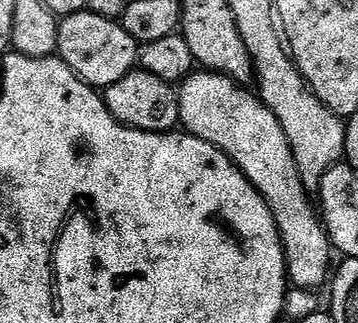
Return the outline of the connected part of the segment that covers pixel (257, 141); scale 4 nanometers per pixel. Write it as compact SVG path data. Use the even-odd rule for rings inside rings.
M195 71L181 82L177 94L178 120L181 128L192 134L193 137L199 137L212 143L212 147L216 147L221 153L228 155L232 164L249 179L252 187L256 187L256 191L260 191L260 195L268 203L268 207L272 211L272 219L276 219L276 227L280 231L280 239L286 256L286 275L289 284L295 289L321 290L321 285L325 286L332 277L330 237L326 233L326 226L322 224L315 202L314 205L310 202L311 194L300 179L296 159L292 159L292 147L288 147L288 135L284 135L284 127L280 127L280 119L276 119L276 115L272 115L272 111L265 105L257 92L250 90L249 93L246 87L243 87L239 82L219 73Z

